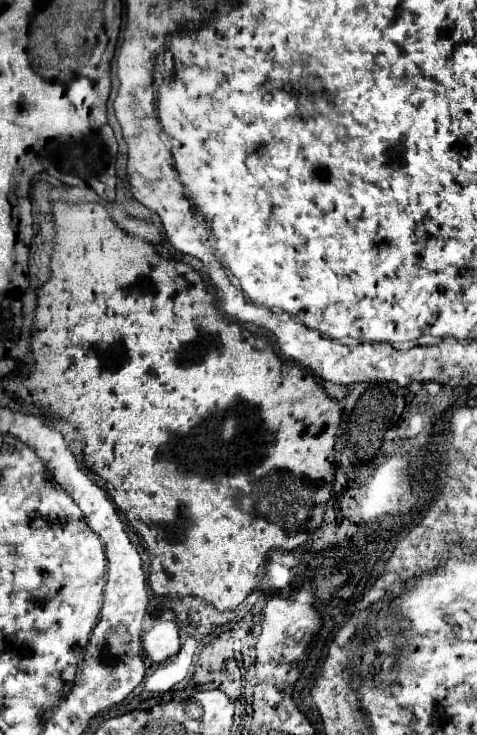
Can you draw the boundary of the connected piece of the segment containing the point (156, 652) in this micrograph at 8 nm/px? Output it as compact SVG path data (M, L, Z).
M157 622L143 636L143 650L153 662L165 662L179 652L179 632L175 622Z

